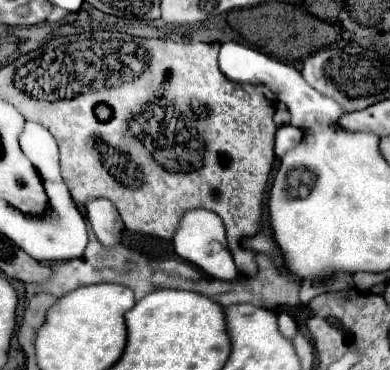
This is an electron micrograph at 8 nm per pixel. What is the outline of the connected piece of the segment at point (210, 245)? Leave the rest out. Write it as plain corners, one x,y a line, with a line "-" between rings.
191,210
187,212
181,222
179,222
179,228
175,232
175,238
173,238
173,248
175,252
199,266
205,274
209,274
211,278
217,278
217,280
237,280
239,278
239,272
235,268
235,262
227,250
227,242
225,242
225,228
223,228
223,222
219,220
217,214
213,214
211,210

